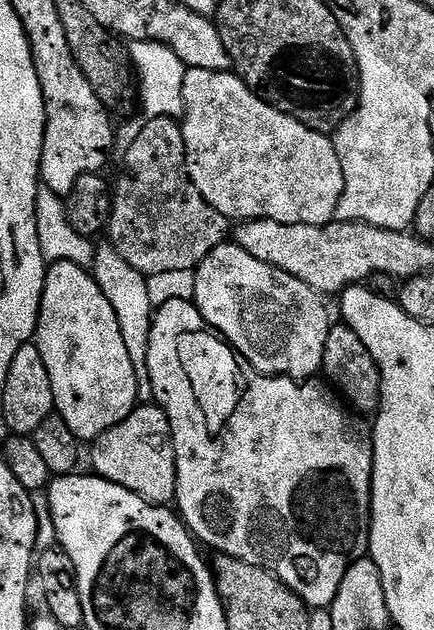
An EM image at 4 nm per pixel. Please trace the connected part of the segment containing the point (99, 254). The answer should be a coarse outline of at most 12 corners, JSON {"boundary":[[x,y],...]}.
{"boundary":[[112,245],[91,274],[111,301],[135,377],[149,377],[147,278]]}

